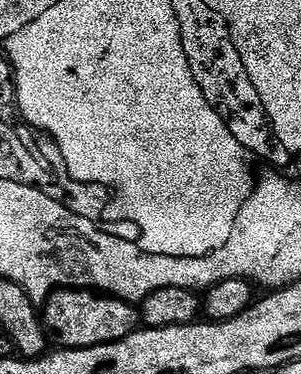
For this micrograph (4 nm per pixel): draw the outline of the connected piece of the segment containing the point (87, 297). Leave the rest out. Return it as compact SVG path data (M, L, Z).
M55 290L41 303L40 323L46 338L55 347L63 350L87 350L89 346L119 342L121 338L134 333L136 310L131 303L124 302L121 298L103 296L92 290Z

